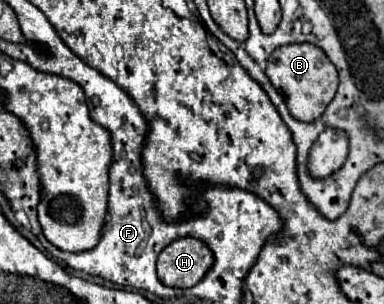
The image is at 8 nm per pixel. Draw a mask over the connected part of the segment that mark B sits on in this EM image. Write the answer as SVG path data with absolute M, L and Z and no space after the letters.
M309 42L303 44L287 44L277 48L269 58L267 58L267 68L265 68L269 80L273 86L285 96L289 112L303 120L303 122L313 122L317 120L327 104L333 100L337 92L337 68L331 64L327 54Z

